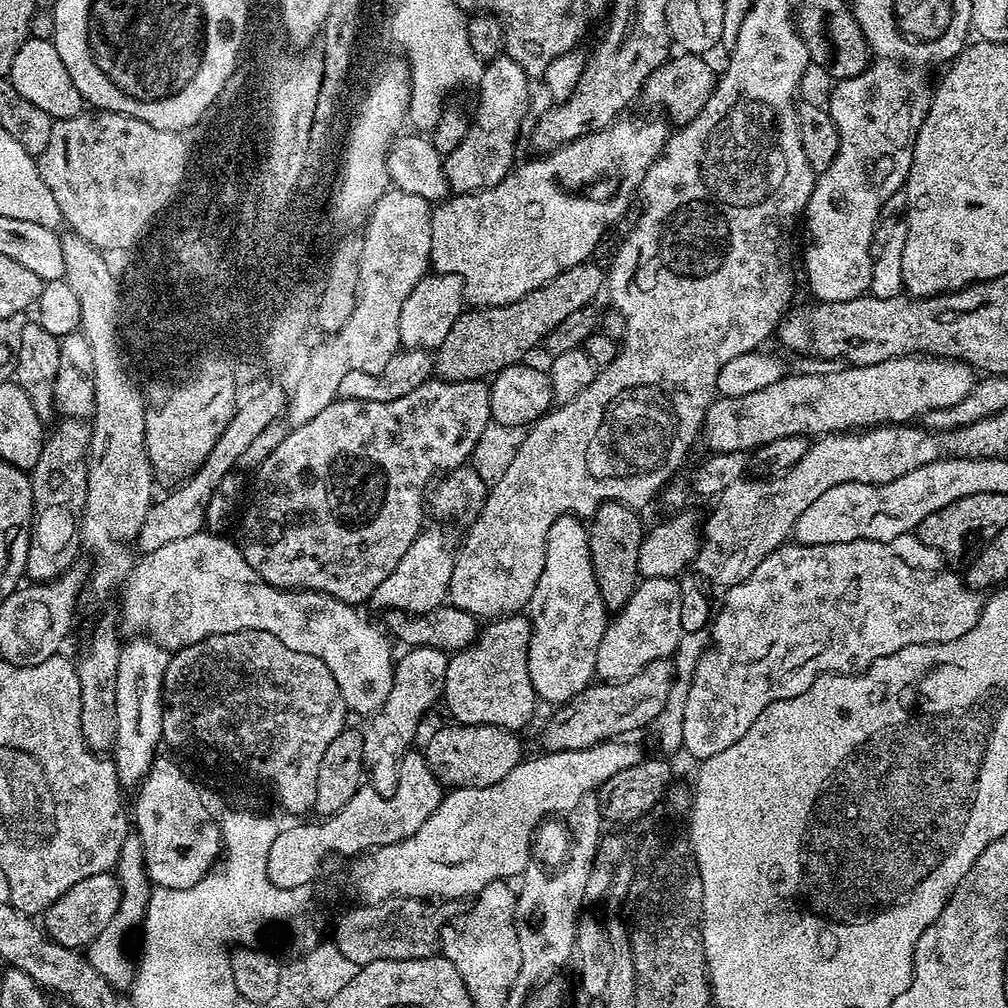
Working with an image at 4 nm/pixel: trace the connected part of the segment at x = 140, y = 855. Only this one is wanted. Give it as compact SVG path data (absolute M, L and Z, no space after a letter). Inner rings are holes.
M130 834L126 842L122 842L122 850L118 850L118 862L114 869L114 875L118 878L120 889L122 890L122 902L118 902L118 914L110 918L106 930L94 938L94 942L89 944L86 955L90 966L94 966L118 990L128 990L132 987L134 975L134 960L128 957L128 952L124 949L124 939L132 931L139 929L144 922L144 915L148 909L148 899L152 896L154 887L148 878L148 870L144 865L144 850L140 837Z

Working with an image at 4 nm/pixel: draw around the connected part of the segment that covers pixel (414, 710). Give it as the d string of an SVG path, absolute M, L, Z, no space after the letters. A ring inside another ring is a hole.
M422 646L408 648L405 656L395 661L392 673L392 685L386 702L380 711L371 717L364 734L364 766L367 779L371 787L378 790L378 794L388 795L398 786L398 766L400 760L413 747L412 739L424 720L424 715L435 704L441 703L446 682L446 666L449 653Z

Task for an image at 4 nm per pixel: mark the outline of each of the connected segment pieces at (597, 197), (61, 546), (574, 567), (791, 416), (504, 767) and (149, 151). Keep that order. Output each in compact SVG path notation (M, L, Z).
M621 118L609 128L580 136L555 152L537 155L537 160L517 163L492 188L464 195L449 195L432 209L430 222L431 267L437 272L458 274L464 284L464 299L478 308L506 306L518 302L522 294L538 290L550 278L589 259L608 228L628 208L637 195L646 170L663 152L670 128L663 119L628 120Z
M64 416L60 428L47 433L38 466L30 469L32 482L32 537L24 571L32 582L47 582L67 572L82 552L80 527L86 510L88 447L92 426L88 420Z
M559 516L554 526L550 526L542 578L534 586L526 615L532 621L528 647L530 682L543 703L545 700L551 706L565 704L593 683L598 646L602 646L602 636L610 621L609 610L594 578L588 529L581 517Z
M917 354L914 356L895 356L886 362L874 362L874 366L847 366L836 374L785 374L780 380L773 382L770 386L765 386L762 390L755 390L752 394L745 394L742 397L724 397L713 399L712 405L706 410L704 415L704 426L702 429L702 440L709 444L712 452L747 452L759 450L766 444L774 443L776 439L790 438L791 436L802 436L805 438L819 438L829 432L846 432L849 430L866 430L875 426L885 424L904 424L922 418L930 410L938 410L946 406L952 406L954 402L960 402L970 394L970 390L976 385L977 373L971 364L964 363L963 360L947 360L945 356L925 356Z
M448 722L445 728L438 729L429 738L428 745L422 748L422 755L434 778L438 778L445 789L485 788L494 786L494 782L502 782L502 778L525 759L526 752L516 736L519 735L515 731L498 726Z
M85 110L74 118L53 120L50 142L46 142L46 150L38 154L42 182L50 186L50 194L58 201L58 210L62 210L67 227L72 227L69 229L75 235L101 250L130 250L134 248L132 240L143 241L153 227L152 219L177 199L176 191L184 175L189 175L188 144L182 137L180 132L158 130L158 126L142 122L142 118L121 112Z

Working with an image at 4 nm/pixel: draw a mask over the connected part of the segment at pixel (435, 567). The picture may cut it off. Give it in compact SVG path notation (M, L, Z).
M425 527L416 536L416 541L402 554L402 562L394 566L390 578L374 590L370 601L371 607L379 610L402 610L403 612L425 612L434 610L439 604L448 600L448 587L450 586L450 574L452 573L452 561L454 559L454 544L448 537L444 528Z

